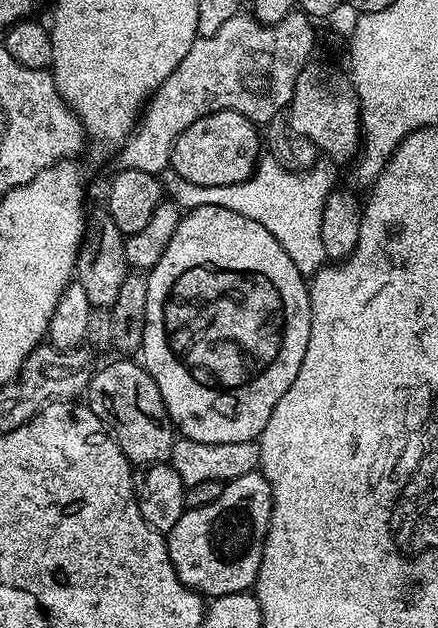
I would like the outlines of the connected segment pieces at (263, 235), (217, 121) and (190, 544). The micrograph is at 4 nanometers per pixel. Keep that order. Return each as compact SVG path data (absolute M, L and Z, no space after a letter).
M198 206L185 211L178 222L178 230L174 230L174 238L170 238L170 246L166 246L166 254L158 258L147 277L142 363L162 394L162 402L172 419L175 431L183 439L207 444L259 441L262 430L266 430L266 422L270 422L270 414L274 414L274 406L278 406L278 398L282 398L282 394L290 390L290 382L294 382L294 377L302 366L302 358L306 358L312 321L312 303L308 297L309 281L298 270L298 266L294 266L290 254L282 250L278 238L274 238L274 234L270 234L270 230L262 226L262 222L246 218L243 214L234 214L234 210L226 210L222 206Z
M218 110L198 118L178 134L172 143L170 168L194 186L230 186L250 178L261 159L261 129L234 110Z
M259 470L227 481L214 502L185 510L166 533L170 562L180 581L205 598L249 591L262 566L271 513L270 482Z

